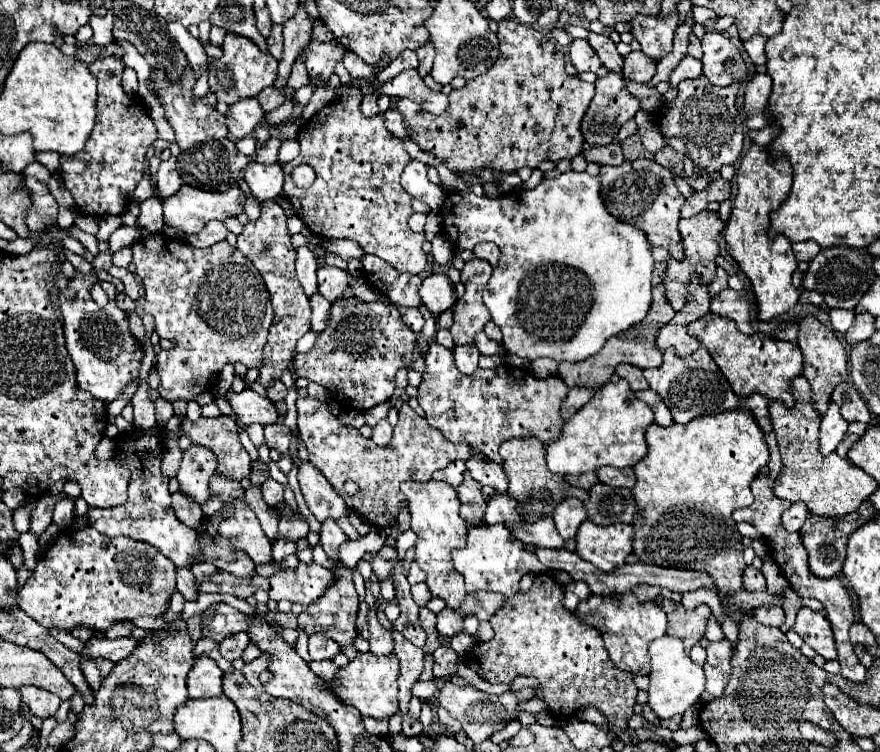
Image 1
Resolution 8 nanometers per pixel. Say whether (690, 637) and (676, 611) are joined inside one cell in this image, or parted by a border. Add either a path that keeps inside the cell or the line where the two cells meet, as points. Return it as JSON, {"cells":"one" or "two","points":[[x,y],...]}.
{"cells":"one","points":[[681,626]]}

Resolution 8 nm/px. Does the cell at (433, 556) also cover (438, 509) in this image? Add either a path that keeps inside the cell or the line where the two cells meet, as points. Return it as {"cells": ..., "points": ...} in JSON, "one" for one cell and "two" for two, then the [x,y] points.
{"cells":"one","points":[[448,536]]}

